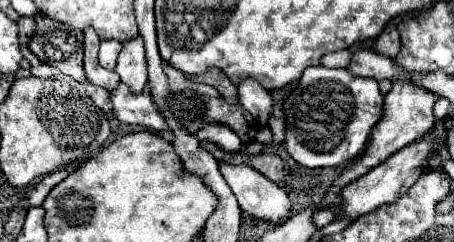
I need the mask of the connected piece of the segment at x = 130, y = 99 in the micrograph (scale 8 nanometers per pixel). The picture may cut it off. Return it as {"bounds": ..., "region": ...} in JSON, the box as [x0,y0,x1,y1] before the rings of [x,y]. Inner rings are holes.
{"bounds":[109,82,169,132],"region":[[[123,82],[115,92],[109,94],[113,108],[115,108],[115,118],[119,118],[125,124],[139,124],[145,128],[151,128],[155,132],[167,132],[169,126],[161,114],[161,110],[155,106],[151,100],[151,90],[145,88],[139,94],[133,94]]]}

